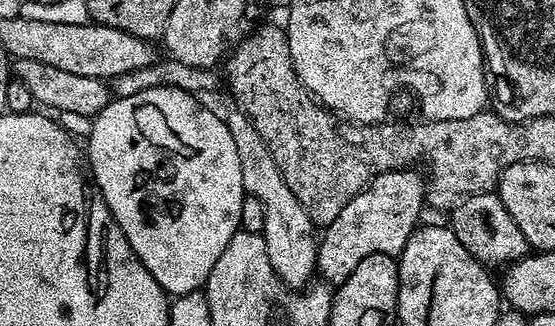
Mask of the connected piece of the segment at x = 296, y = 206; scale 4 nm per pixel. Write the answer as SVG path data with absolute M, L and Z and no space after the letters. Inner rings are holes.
M233 110L227 116L231 130L231 138L235 138L235 151L239 153L239 170L243 173L243 186L248 195L259 198L263 202L263 230L267 246L267 258L271 262L271 270L284 284L294 290L301 290L314 279L317 271L317 245L319 232L311 222L307 210L303 210L303 202L291 194L291 186L283 182L283 174L279 174L279 166L275 166L275 158L271 158L271 150L267 150L267 142L255 130L245 113Z

